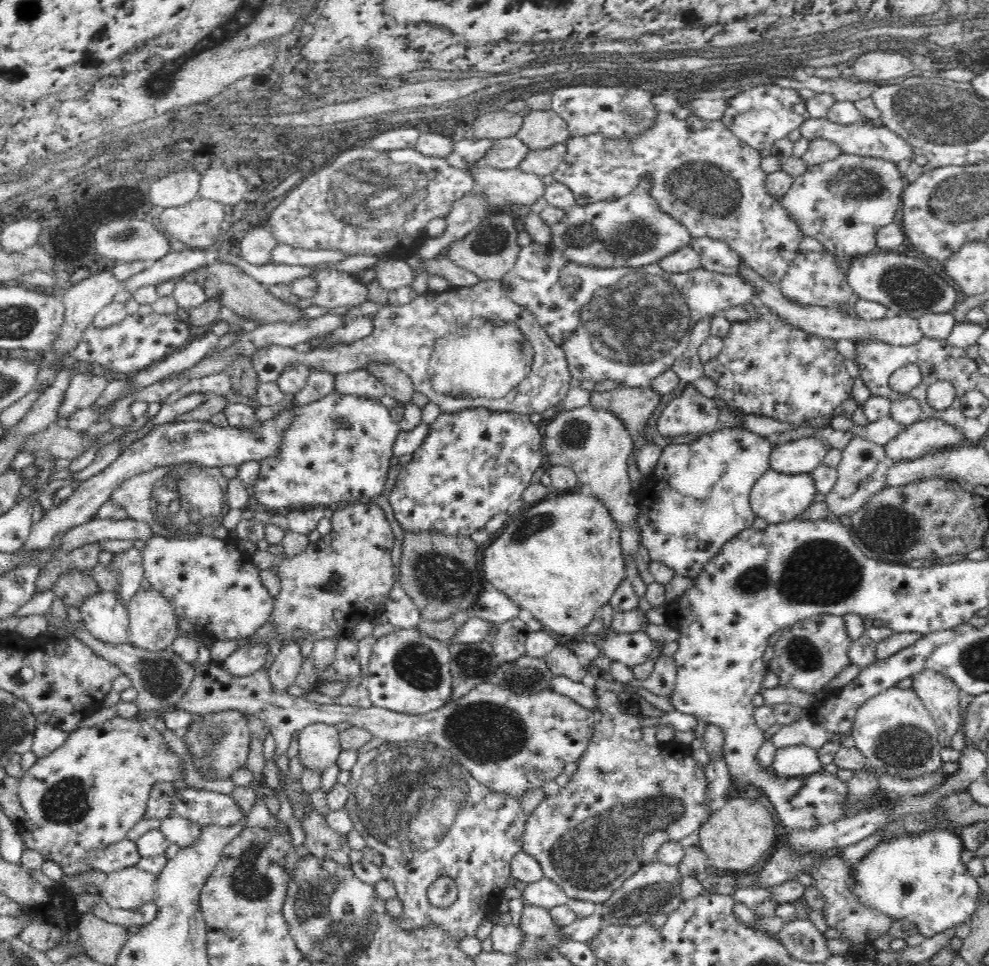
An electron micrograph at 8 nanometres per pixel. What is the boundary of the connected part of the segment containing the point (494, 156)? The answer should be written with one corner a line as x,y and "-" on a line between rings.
517,136
498,138
481,162
487,167
498,170
519,168
519,164
526,158
528,151
528,146

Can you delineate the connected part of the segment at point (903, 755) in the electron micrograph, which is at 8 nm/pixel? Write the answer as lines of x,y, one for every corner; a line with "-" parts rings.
894,686
867,700
858,710
851,730
855,747
867,759
867,766
885,767
886,773
896,778
914,779
932,774
942,766
941,745
936,722
921,698
911,688

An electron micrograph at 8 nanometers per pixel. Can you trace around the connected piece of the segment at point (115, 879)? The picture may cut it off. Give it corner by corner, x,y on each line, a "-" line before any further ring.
134,866
108,875
98,893
112,908
132,910
154,901
156,884
157,877

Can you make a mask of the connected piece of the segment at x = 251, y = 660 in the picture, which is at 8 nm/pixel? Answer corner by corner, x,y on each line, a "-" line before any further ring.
254,641
237,648
224,662
221,662
221,667
231,675
245,677
260,670
269,657
266,643

